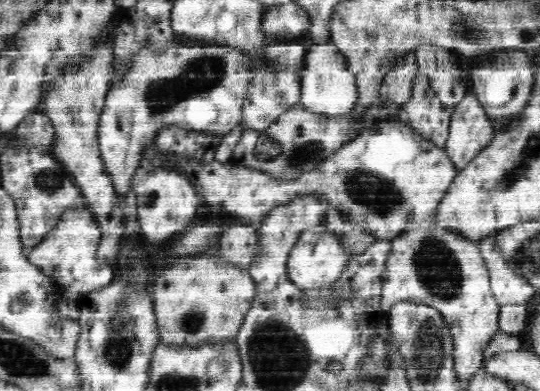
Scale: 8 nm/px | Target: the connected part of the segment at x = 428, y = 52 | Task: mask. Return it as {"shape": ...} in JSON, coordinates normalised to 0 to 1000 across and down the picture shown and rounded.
{"shape":[[[781,115],[767,133],[776,187],[794,199],[802,228],[820,261],[824,281],[839,286],[863,246],[867,182],[852,179],[833,138],[835,128],[811,115]]]}

